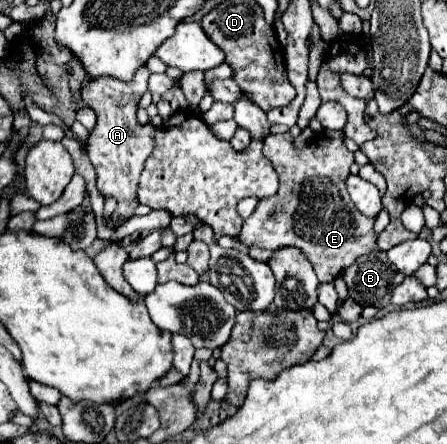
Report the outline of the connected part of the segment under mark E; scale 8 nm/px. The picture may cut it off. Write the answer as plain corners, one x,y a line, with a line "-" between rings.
288,133
268,135
264,155
280,175
280,189
272,199
260,199
256,211
244,221
240,235
234,237
238,243
270,251
284,245
300,247
322,283
334,281
360,255
376,251
376,217
362,215
346,191
344,177
354,155
340,139
316,137
306,147
296,149

